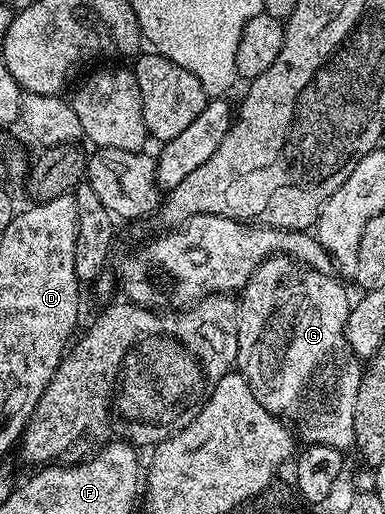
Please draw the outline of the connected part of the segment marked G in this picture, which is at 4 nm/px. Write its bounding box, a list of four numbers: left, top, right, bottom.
[236,255,363,451]

